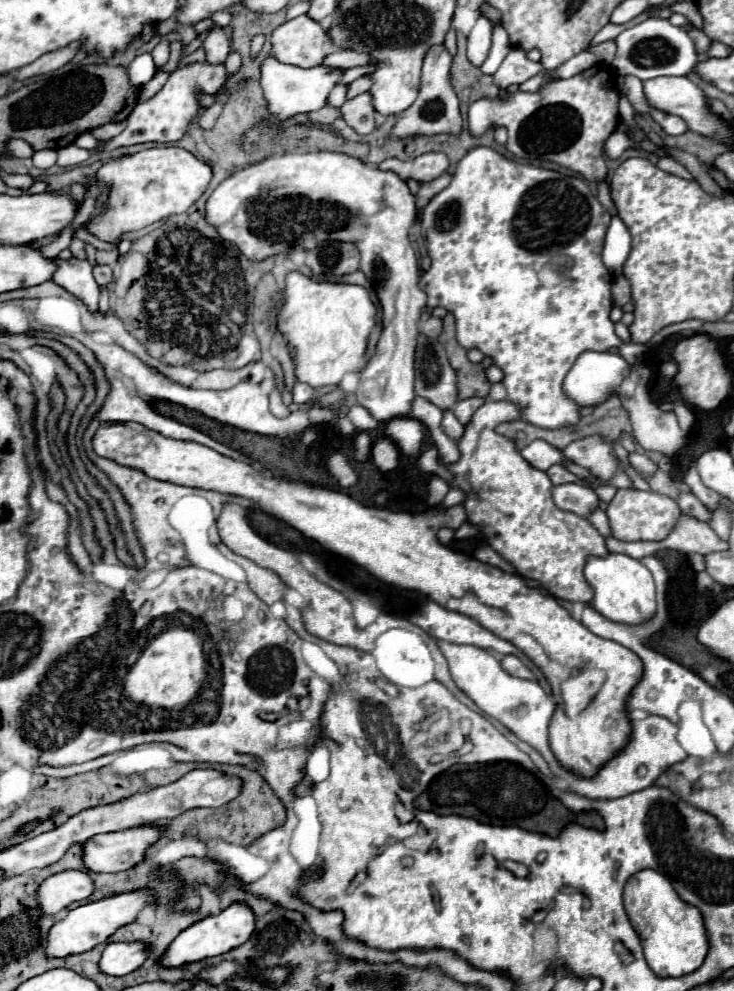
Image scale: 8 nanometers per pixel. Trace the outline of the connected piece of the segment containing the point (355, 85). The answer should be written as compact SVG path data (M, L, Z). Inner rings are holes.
M361 77L361 79L353 81L353 83L349 85L349 93L347 93L347 99L353 99L355 95L361 95L361 93L369 91L369 89L371 89L371 85L373 85L373 79L371 79L371 77Z

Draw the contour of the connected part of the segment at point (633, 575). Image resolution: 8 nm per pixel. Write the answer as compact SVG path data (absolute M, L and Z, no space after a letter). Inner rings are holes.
M607 553L607 557L591 555L585 561L585 579L593 589L593 607L609 621L637 625L655 615L655 585L649 569L623 553Z

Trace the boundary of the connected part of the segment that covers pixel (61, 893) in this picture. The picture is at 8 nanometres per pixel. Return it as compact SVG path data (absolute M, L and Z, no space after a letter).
M69 869L45 879L37 889L37 899L45 915L59 915L59 911L75 901L87 899L93 891L95 885L89 871Z

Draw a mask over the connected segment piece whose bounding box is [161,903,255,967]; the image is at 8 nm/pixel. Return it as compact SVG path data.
M231 903L221 913L209 915L209 917L193 923L191 927L183 929L175 937L171 947L167 949L167 953L165 953L161 963L167 965L167 967L181 967L183 963L201 961L201 959L209 959L209 957L227 953L227 951L243 945L249 939L249 935L253 935L253 931L255 931L255 915L253 915L253 911L243 903Z

